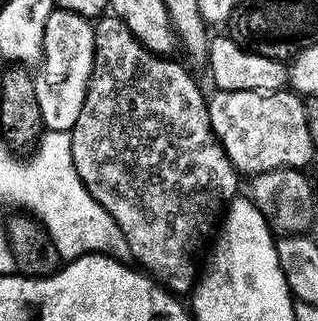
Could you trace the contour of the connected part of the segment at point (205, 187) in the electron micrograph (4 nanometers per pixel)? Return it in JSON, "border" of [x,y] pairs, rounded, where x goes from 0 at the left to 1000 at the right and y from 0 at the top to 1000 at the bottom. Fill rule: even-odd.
{"border":[[[352,53],[318,56],[299,75],[302,174],[289,237],[270,277],[258,352],[245,352],[245,377],[220,411],[233,526],[296,626],[308,626],[308,639],[321,639],[321,651],[333,651],[333,664],[358,676],[371,713],[384,713],[403,754],[406,798],[418,810],[428,804],[425,816],[506,894],[525,894],[557,922],[579,925],[616,888],[635,798],[714,657],[717,636],[745,617],[748,536],[701,464],[673,442],[667,393],[654,374],[648,296],[629,287],[626,265],[604,249],[601,218],[585,215],[553,246],[522,246],[516,327],[377,327],[384,283],[365,283],[352,259],[327,259],[321,240],[321,153],[340,159],[340,171],[365,165],[358,184],[384,184],[390,159],[434,159],[409,134],[415,106],[396,103],[399,84],[371,56],[365,78],[352,78]]]}

